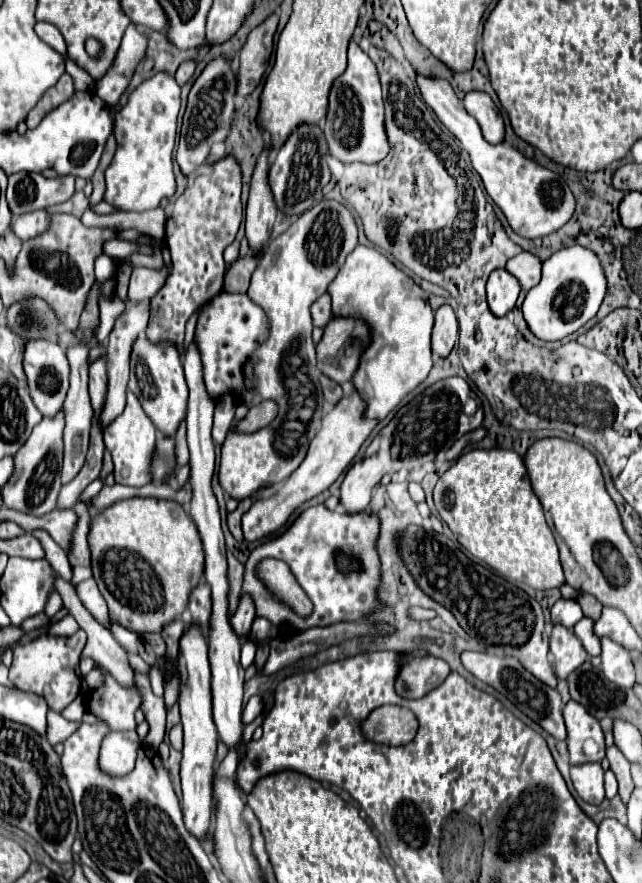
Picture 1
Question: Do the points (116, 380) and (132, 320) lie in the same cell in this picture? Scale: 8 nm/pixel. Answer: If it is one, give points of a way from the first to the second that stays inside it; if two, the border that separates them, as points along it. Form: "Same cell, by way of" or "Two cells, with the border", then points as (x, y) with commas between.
Same cell, by way of (123, 350)

